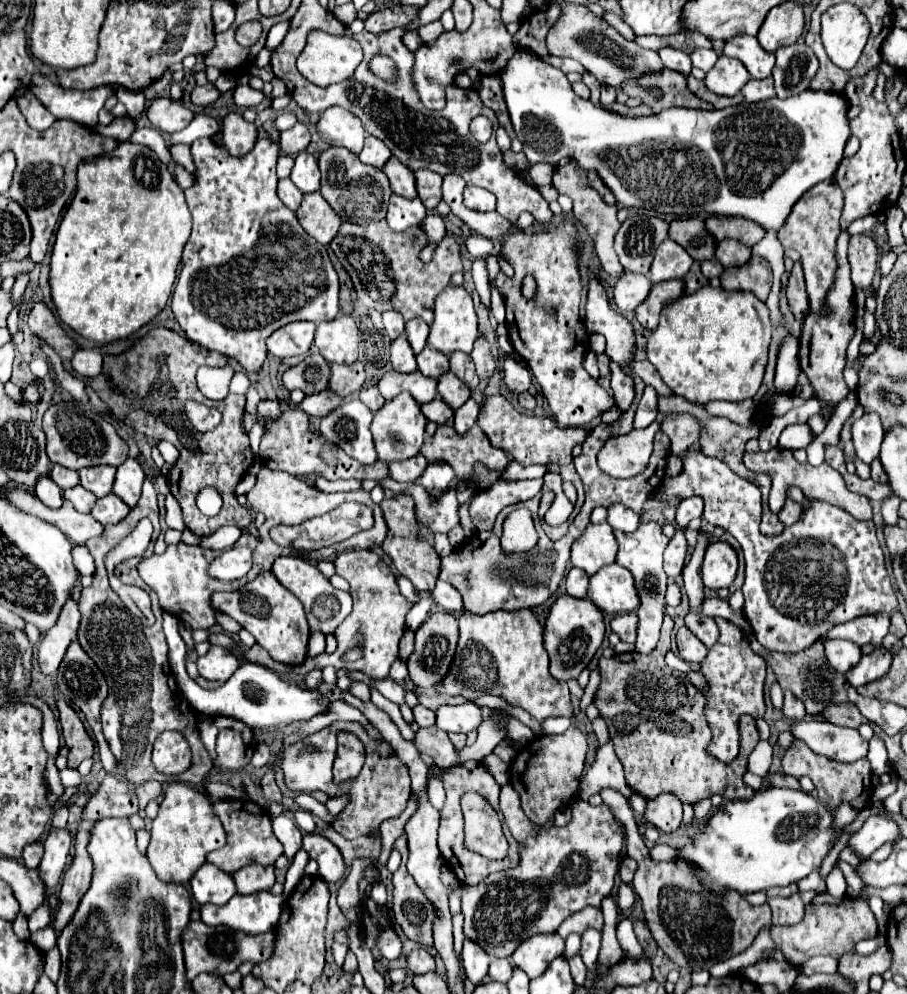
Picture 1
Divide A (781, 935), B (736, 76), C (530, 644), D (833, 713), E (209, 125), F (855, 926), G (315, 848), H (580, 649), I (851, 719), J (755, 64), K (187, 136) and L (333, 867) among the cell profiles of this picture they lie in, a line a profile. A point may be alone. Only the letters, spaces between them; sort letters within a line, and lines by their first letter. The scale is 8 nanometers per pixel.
A F
B
C
D I
E K
G L
H
J

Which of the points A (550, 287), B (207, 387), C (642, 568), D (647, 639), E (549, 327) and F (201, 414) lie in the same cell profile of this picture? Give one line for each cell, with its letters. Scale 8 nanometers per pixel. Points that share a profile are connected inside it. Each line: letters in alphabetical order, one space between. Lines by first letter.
A E
B
C D
F

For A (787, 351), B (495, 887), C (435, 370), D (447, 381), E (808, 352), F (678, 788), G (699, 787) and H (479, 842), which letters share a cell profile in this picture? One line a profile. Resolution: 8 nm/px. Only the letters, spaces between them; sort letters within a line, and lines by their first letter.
A
B
C
D
E
F G
H

